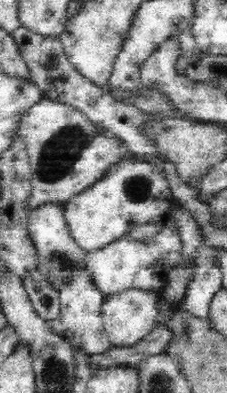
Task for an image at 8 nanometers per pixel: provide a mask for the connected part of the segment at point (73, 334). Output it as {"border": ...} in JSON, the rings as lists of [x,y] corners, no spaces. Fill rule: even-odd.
{"border":[[[82,271],[75,275],[69,285],[63,286],[63,289],[60,290],[58,314],[48,319],[49,328],[54,335],[68,342],[76,352],[82,353],[82,356],[108,354],[114,345],[102,330],[102,303],[102,295],[90,285],[88,277]]]}

